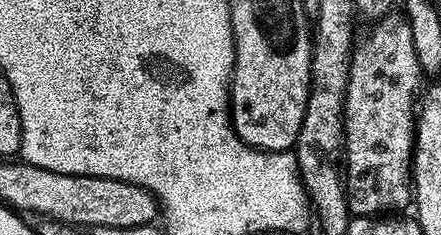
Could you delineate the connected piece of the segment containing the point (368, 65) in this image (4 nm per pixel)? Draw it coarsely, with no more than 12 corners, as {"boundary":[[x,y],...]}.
{"boundary":[[405,18],[350,56],[342,110],[351,216],[412,191],[424,72]]}

